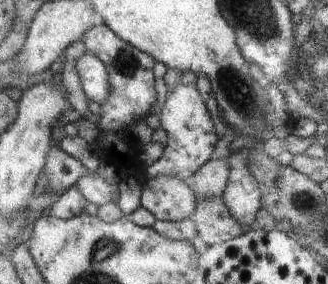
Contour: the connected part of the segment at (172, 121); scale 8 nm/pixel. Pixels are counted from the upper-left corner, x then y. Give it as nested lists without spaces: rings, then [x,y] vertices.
[[[176,85],[168,91],[167,99],[162,108],[162,127],[168,132],[168,146],[164,156],[149,168],[151,178],[170,175],[172,177],[190,181],[209,162],[214,160],[218,144],[223,138],[217,135],[217,127],[206,109],[207,96],[202,95],[196,87]]]

